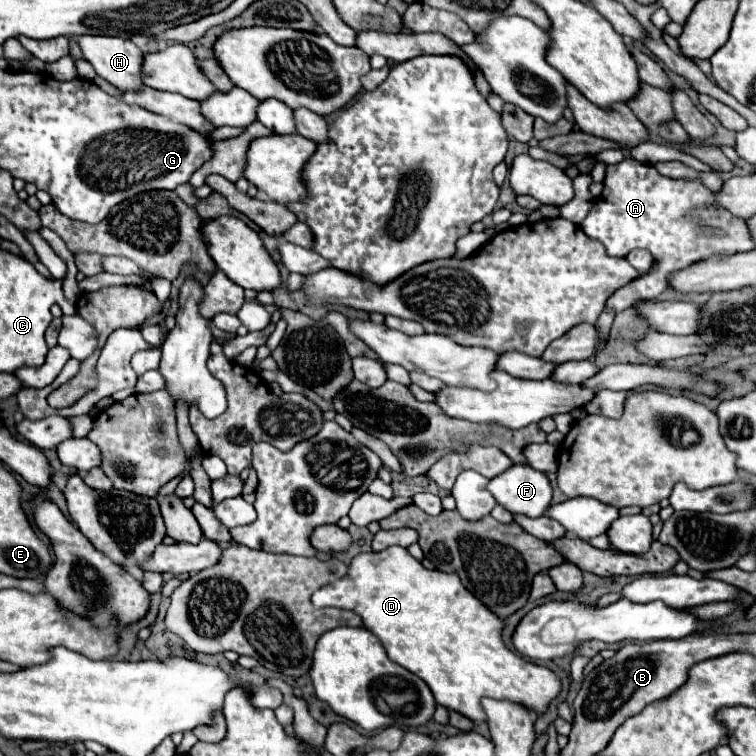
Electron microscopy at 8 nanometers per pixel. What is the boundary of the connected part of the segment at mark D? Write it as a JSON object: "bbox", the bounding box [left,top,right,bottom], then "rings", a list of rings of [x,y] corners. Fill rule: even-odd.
{"bbox":[312,547,562,723],"rings":[[[402,547],[356,555],[348,567],[348,575],[318,589],[312,595],[312,603],[316,607],[338,607],[360,613],[364,627],[382,641],[394,663],[426,681],[438,705],[474,723],[486,721],[480,707],[482,697],[506,699],[544,715],[552,699],[562,691],[562,681],[554,671],[522,659],[504,645],[504,619],[468,593],[460,577],[424,569]]]}

